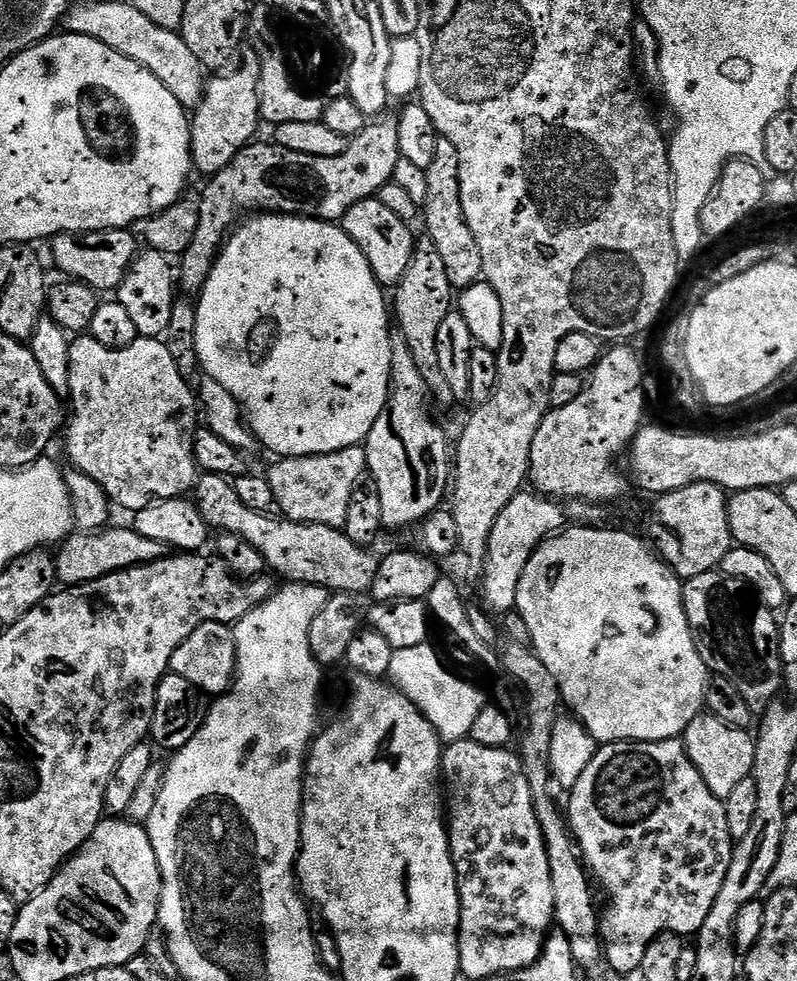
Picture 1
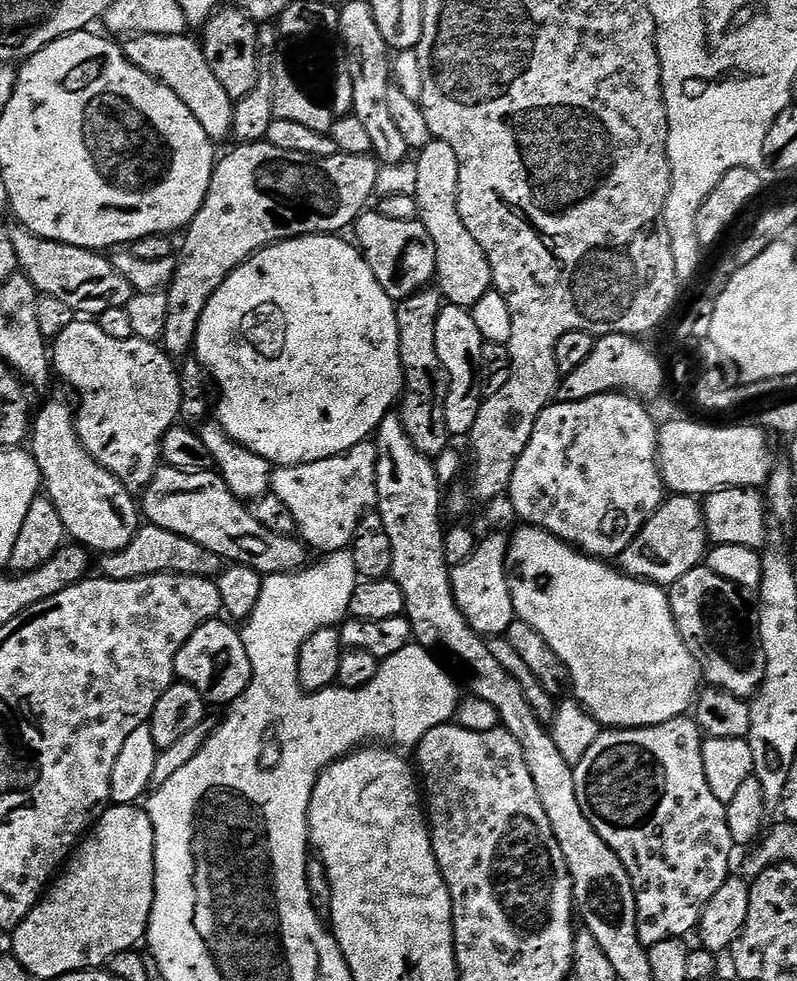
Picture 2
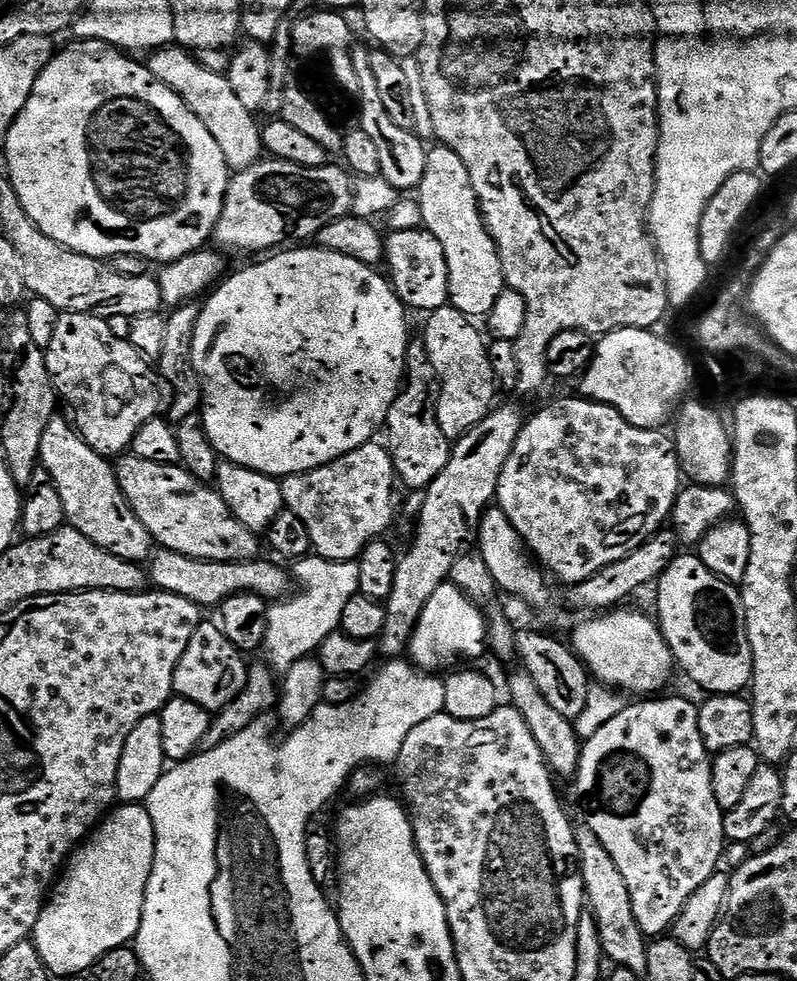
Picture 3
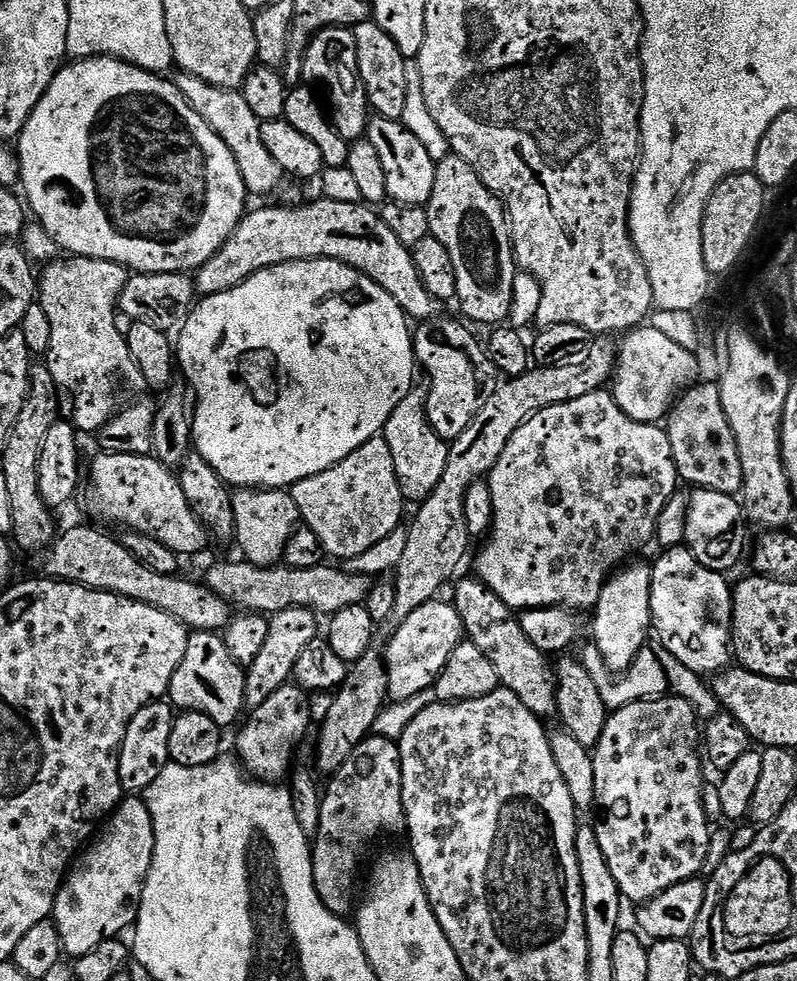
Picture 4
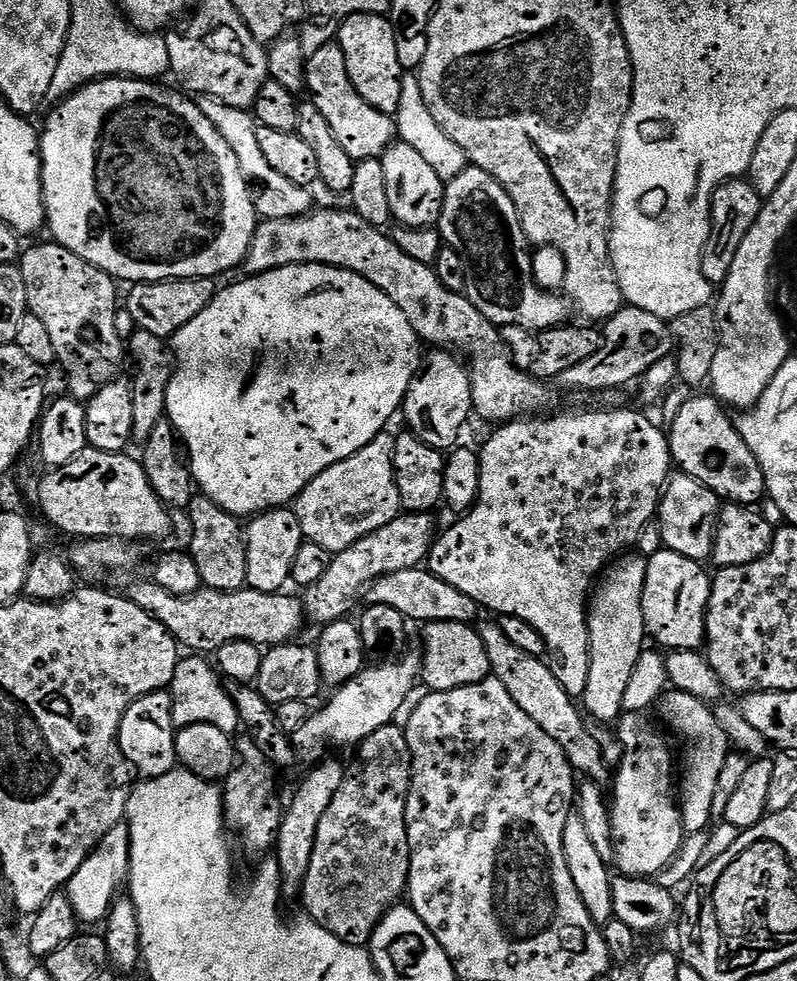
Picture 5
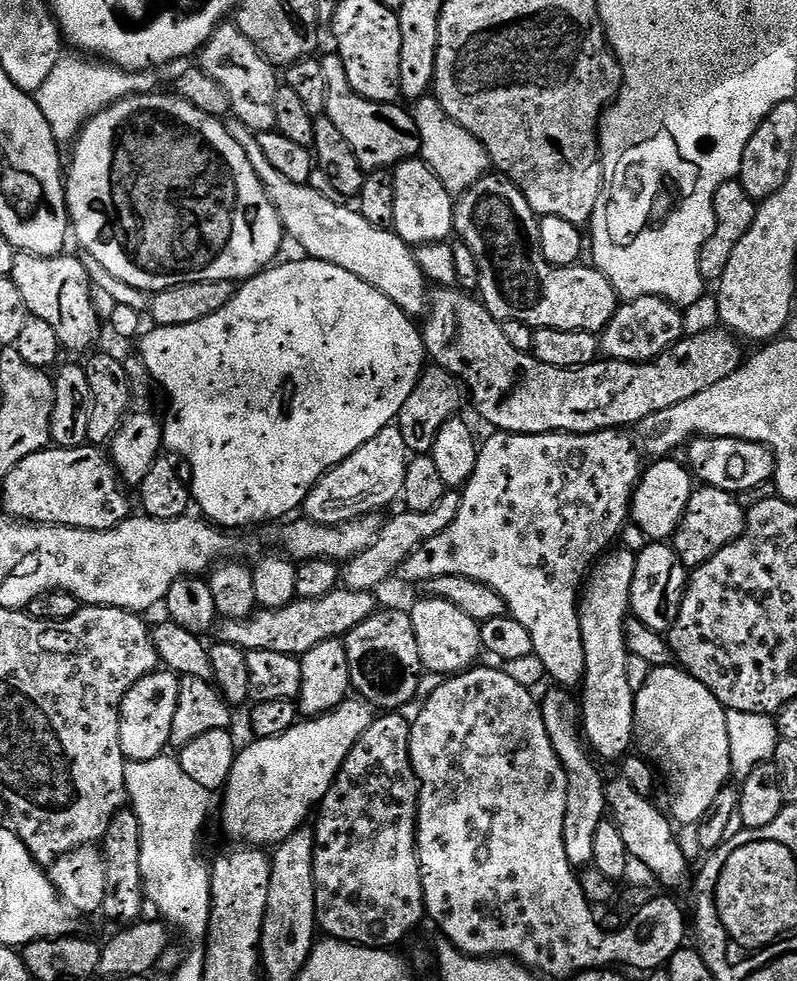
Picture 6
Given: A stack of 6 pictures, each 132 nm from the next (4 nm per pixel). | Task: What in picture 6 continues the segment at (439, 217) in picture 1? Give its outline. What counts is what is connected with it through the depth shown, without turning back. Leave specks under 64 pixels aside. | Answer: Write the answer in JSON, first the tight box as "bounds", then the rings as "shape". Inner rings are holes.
{"bounds":[455,175,618,332],"shape":[[[499,175],[484,176],[470,190],[466,190],[455,201],[455,235],[459,243],[470,246],[470,254],[478,262],[480,274],[479,299],[498,321],[517,320],[533,330],[538,328],[557,328],[558,330],[582,330],[583,332],[604,331],[614,318],[618,307],[618,297],[614,286],[594,266],[580,268],[559,268],[546,258],[540,249],[540,221],[536,211],[526,202],[526,198],[516,189],[511,180]]]}

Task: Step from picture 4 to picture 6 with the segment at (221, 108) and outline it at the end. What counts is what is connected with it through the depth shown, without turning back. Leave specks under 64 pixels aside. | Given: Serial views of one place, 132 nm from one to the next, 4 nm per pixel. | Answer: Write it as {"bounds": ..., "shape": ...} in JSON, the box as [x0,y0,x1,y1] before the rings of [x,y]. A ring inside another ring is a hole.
{"bounds":[226,118,430,318],"shape":[[[235,118],[229,119],[229,121],[226,124],[229,134],[244,147],[246,158],[250,162],[250,166],[254,166],[264,191],[268,193],[270,202],[276,208],[285,233],[290,237],[291,243],[293,240],[294,243],[300,244],[301,250],[308,255],[305,257],[321,264],[342,266],[344,272],[354,274],[354,278],[362,278],[362,282],[366,282],[369,288],[386,294],[386,298],[390,298],[390,302],[394,302],[394,306],[402,309],[407,316],[420,318],[427,313],[430,285],[425,280],[422,270],[418,270],[415,251],[395,230],[370,226],[370,222],[366,222],[366,218],[362,218],[362,214],[355,207],[347,208],[344,205],[347,203],[326,198],[322,194],[318,194],[318,190],[314,190],[311,186],[301,186],[282,178],[282,174],[278,174],[278,170],[274,170],[274,166],[270,166],[270,162],[266,162],[262,150],[258,150],[255,135],[249,132],[248,127]]]}

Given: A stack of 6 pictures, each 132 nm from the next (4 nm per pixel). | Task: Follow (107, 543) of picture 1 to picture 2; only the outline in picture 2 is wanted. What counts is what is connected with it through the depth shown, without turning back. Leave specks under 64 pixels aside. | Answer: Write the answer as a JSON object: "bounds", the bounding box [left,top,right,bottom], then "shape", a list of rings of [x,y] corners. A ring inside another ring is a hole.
{"bounds":[99,523,222,580],"shape":[[[150,523],[138,528],[133,541],[125,549],[101,555],[99,560],[99,575],[106,580],[133,580],[167,572],[215,578],[222,571],[222,561],[218,554],[206,550],[206,546],[198,546],[198,542],[190,542],[190,538],[182,538],[182,534],[174,534],[174,530],[162,530],[162,526]]]}

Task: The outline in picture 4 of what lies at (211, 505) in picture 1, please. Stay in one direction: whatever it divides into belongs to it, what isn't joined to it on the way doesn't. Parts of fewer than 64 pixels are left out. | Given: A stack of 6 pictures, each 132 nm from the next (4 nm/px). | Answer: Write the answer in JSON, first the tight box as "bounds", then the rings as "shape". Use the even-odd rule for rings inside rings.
{"bounds":[92,455,210,558],"shape":[[[97,455],[92,464],[92,508],[104,520],[121,524],[129,533],[156,539],[180,558],[196,556],[210,541],[210,533],[195,516],[182,492],[179,475],[155,456]]]}

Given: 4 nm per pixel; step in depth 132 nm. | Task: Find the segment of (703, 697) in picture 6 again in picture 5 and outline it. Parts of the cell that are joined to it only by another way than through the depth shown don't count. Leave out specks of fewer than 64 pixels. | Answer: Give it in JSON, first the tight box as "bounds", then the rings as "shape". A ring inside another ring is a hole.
{"bounds":[659,690,730,833],"shape":[[[668,690],[660,697],[659,708],[659,719],[668,723],[667,731],[680,739],[680,748],[684,751],[684,789],[679,789],[678,799],[685,833],[703,832],[714,820],[714,794],[718,791],[722,766],[730,751],[728,735],[716,721],[715,711],[694,694]]]}

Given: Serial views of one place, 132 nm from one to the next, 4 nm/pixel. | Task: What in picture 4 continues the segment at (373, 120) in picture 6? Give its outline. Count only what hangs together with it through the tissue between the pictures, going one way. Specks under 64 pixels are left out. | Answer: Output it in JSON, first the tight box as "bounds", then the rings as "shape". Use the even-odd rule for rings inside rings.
{"bounds":[304,28,370,142],"shape":[[[323,28],[312,38],[304,59],[304,80],[317,80],[328,91],[330,119],[344,140],[355,142],[367,133],[370,109],[364,83],[358,74],[358,50],[352,28]]]}

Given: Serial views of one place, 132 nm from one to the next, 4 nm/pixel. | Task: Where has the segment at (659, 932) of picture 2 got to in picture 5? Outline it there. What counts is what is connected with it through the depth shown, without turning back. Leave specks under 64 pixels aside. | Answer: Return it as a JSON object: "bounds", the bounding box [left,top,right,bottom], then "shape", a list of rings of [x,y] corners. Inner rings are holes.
{"bounds":[610,711,686,878],"shape":[[[625,711],[615,725],[614,733],[621,744],[622,758],[614,768],[612,796],[610,792],[610,819],[615,840],[614,864],[620,867],[619,871],[623,875],[641,878],[655,877],[667,864],[675,862],[686,835],[678,792],[675,787],[672,789],[672,752],[664,741],[665,733],[660,733],[656,729],[657,721],[652,721],[648,716],[644,712]]]}

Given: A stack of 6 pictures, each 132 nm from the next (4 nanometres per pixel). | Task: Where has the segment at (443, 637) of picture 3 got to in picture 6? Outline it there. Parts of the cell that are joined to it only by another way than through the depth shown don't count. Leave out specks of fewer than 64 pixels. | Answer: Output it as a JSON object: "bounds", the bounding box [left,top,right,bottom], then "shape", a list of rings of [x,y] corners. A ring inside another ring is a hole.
{"bounds":[222,698,374,846],"shape":[[[359,698],[343,700],[332,712],[325,716],[314,716],[301,719],[286,734],[278,734],[278,738],[256,738],[239,749],[236,761],[230,770],[228,783],[222,789],[224,796],[224,832],[236,842],[247,842],[253,846],[275,846],[281,844],[290,834],[305,827],[308,815],[323,801],[330,790],[340,767],[346,762],[350,750],[366,734],[366,730],[374,719],[372,705],[365,704]]]}

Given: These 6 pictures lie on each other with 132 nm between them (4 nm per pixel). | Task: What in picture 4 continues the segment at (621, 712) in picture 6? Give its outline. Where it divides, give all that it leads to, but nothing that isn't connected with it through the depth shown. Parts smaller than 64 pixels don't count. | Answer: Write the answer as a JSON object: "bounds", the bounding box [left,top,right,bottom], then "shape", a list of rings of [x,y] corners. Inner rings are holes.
{"bounds":[592,564,652,674],"shape":[[[631,564],[617,569],[609,577],[592,612],[592,642],[600,650],[609,673],[613,674],[627,672],[638,653],[647,645],[646,638],[652,628],[652,564]]]}

